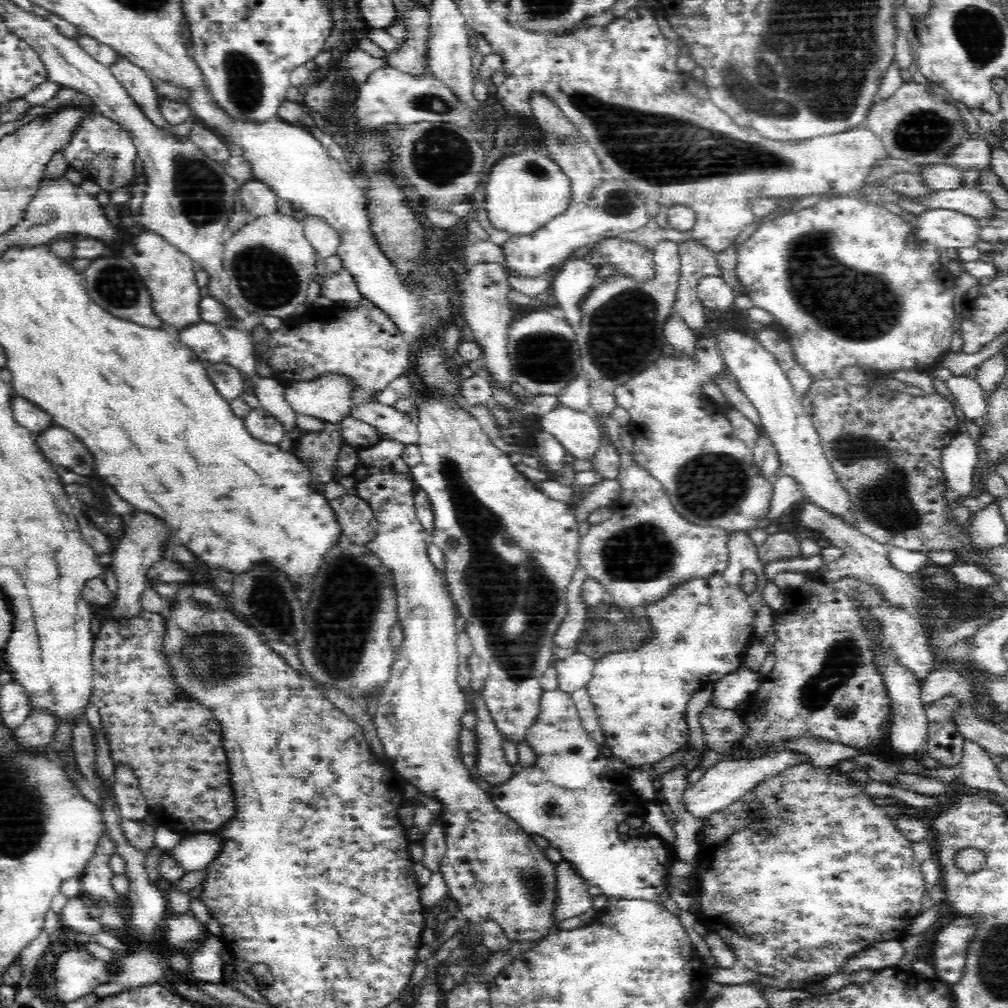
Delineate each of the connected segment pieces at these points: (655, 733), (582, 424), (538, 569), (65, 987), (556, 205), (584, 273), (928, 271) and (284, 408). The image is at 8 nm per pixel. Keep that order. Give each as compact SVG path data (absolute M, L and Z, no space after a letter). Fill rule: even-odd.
M734 531L727 549L729 563L721 573L686 580L666 592L660 601L646 607L646 619L650 621L652 636L640 648L610 652L604 654L600 662L596 661L593 677L586 690L596 707L606 746L624 765L632 768L653 764L678 749L686 748L689 742L686 708L692 694L706 680L715 683L742 666L745 648L755 638L754 622L760 607L764 605L762 590L769 580L764 573L765 563L758 556L758 547L746 532ZM746 572L756 576L751 595L740 588L740 580Z
M562 403L540 418L540 426L554 435L576 460L593 460L601 446L601 432L591 413L568 408Z
M408 373L395 378L388 387L376 394L376 401L385 405L395 405L400 398L412 400L415 403L416 410L418 410L419 439L417 445L421 452L421 462L411 467L410 472L417 487L422 488L427 493L431 508L434 511L434 530L428 534L432 538L431 543L436 544L445 555L443 578L447 582L450 597L454 600L459 616L464 616L465 622L468 623L465 626L465 631L472 638L473 652L482 657L489 666L490 674L486 679L484 690L481 692L482 697L486 701L486 706L500 734L504 734L512 742L525 741L528 727L534 724L534 720L537 719L538 713L541 711L541 696L544 690L541 687L540 679L544 676L548 667L554 663L552 654L554 654L554 648L557 648L557 646L552 644L552 638L554 638L558 627L562 624L562 620L568 612L567 591L571 587L572 574L579 566L578 550L581 537L578 532L577 516L570 504L549 498L535 487L535 483L523 476L519 466L512 464L507 454L490 441L478 420L466 409L458 407L456 403L442 403L442 400L430 399L430 396L422 395L417 388L414 388L414 379Z
M82 948L61 954L56 961L54 978L56 979L54 994L65 1005L113 980L106 962L94 958Z
M523 146L519 153L495 163L479 193L486 202L492 226L506 230L511 236L536 232L555 216L565 213L573 202L569 176L537 146Z
M581 257L562 264L560 272L554 276L550 294L555 296L572 327L578 326L581 321L580 303L603 274L600 266L588 264Z
M856 196L824 197L812 207L788 212L760 225L748 240L737 248L736 275L744 286L745 295L754 301L755 306L767 310L774 316L775 323L772 327L792 346L795 361L816 381L830 380L832 376L840 376L840 372L850 366L859 366L868 373L869 377L877 378L885 378L888 372L902 370L902 368L912 368L918 372L928 373L936 367L940 358L950 351L953 336L952 324L954 324L955 317L953 289L955 278L940 263L942 248L938 245L928 241L926 242L928 248L906 250L906 246L920 242L920 238L916 236L916 225L912 226L912 223L902 220L900 215L895 215L882 205Z
M258 373L252 374L254 394L258 397L261 407L275 416L288 433L297 426L294 409L287 404L284 398L285 386L274 377L262 378Z

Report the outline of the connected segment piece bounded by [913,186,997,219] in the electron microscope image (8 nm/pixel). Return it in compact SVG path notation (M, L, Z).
M962 186L954 190L932 191L929 195L914 197L913 200L920 202L928 209L943 208L954 210L966 213L975 219L993 217L997 212L993 201L990 200L987 193L978 190L976 187Z

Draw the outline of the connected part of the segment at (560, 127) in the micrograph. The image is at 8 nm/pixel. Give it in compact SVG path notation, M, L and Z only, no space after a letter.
M536 94L529 103L534 119L543 132L560 135L562 139L569 139L578 132L576 126L563 115L554 102L546 98L546 95Z

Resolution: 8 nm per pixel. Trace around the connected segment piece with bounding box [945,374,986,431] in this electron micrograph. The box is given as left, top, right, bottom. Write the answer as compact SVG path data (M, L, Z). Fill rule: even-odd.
M954 375L945 380L948 390L952 392L958 408L964 414L964 420L958 420L958 431L966 431L973 424L975 418L980 418L986 412L985 393L981 384L975 378Z

